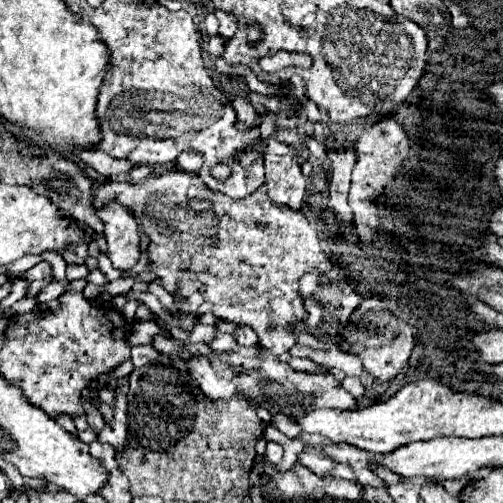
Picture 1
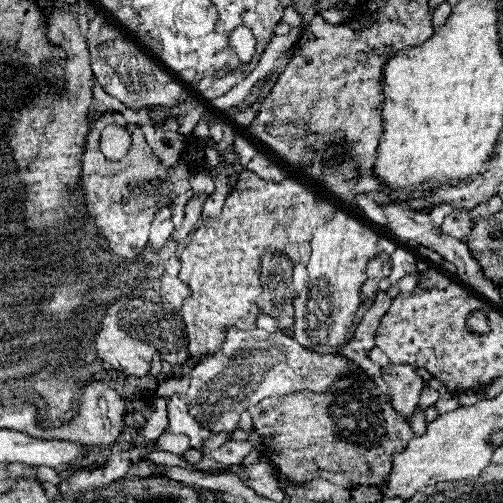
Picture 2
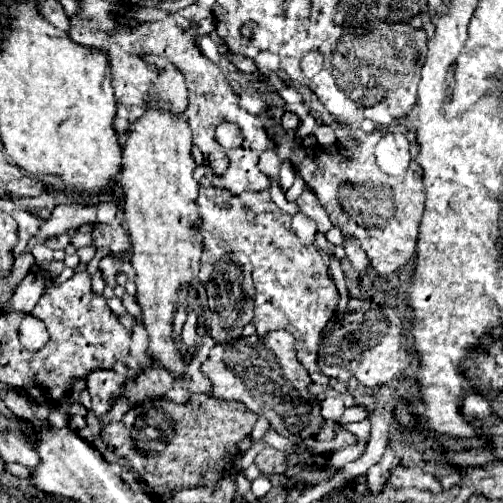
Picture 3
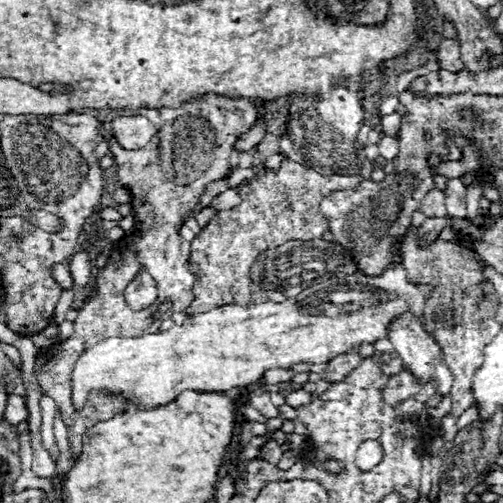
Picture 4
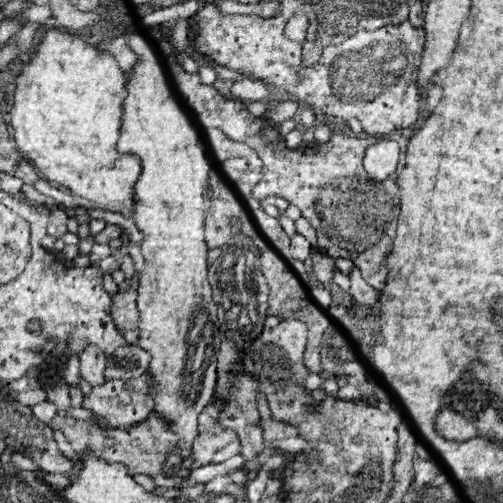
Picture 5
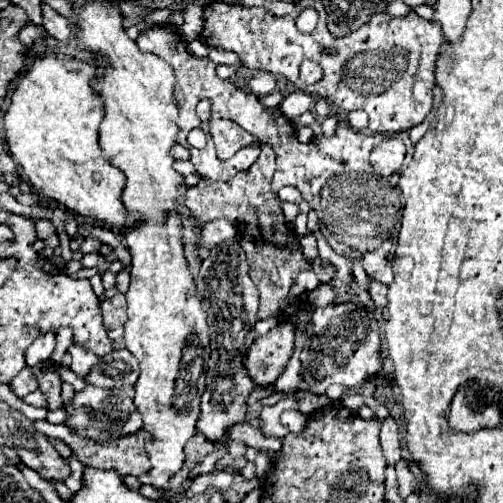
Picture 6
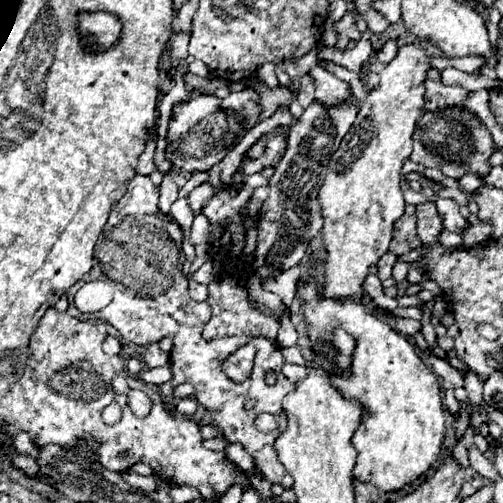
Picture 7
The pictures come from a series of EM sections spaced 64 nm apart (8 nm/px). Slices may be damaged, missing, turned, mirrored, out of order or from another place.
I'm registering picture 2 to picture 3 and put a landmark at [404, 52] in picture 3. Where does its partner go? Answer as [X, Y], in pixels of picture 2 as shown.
[109, 38]

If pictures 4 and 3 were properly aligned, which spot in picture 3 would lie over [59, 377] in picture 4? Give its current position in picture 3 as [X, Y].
[160, 40]

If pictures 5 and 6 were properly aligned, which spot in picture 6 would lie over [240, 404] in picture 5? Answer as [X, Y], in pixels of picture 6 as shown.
[230, 410]

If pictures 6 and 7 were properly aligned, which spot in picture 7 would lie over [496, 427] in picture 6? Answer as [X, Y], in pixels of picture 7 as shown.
[77, 7]

